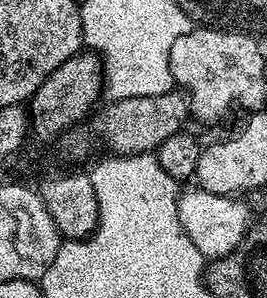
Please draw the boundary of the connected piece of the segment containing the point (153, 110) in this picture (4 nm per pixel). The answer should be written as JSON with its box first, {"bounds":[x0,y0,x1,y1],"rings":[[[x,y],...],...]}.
{"bounds":[94,88,191,156],"rings":[[[172,88],[166,94],[136,96],[120,102],[111,101],[94,122],[94,130],[102,137],[109,153],[114,156],[148,154],[157,151],[168,136],[183,133],[186,118],[191,117],[190,104],[185,93]]]}

